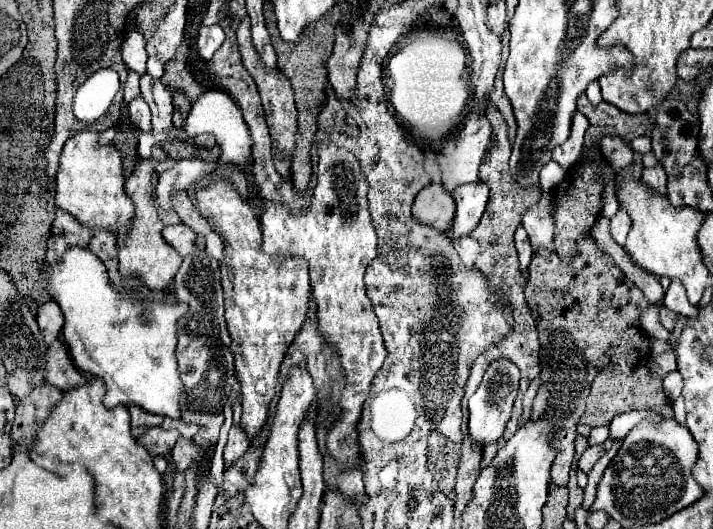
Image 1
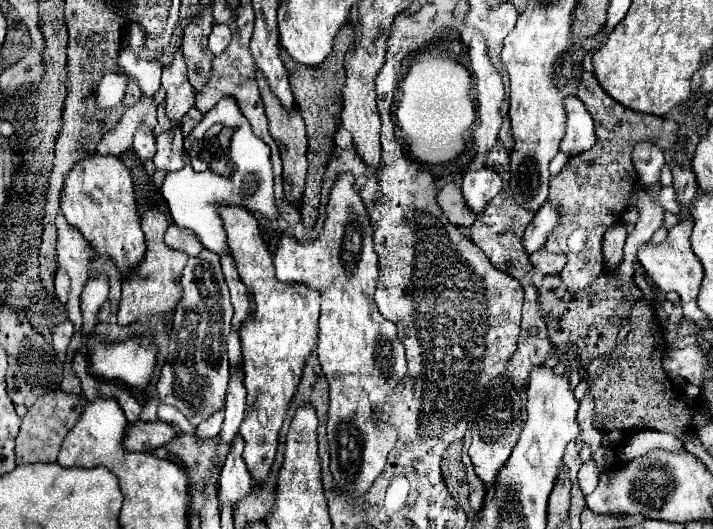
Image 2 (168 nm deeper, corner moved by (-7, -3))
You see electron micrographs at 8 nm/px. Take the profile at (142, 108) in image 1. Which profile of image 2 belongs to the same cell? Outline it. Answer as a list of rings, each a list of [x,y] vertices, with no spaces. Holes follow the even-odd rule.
[[[139,128],[139,132],[135,134],[135,142],[133,142],[133,150],[141,160],[153,158],[155,156],[155,138],[151,130]]]

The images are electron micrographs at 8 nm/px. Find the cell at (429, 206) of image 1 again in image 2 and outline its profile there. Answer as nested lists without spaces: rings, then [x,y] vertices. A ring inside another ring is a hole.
[[[447,182],[443,186],[437,196],[437,204],[455,226],[471,226],[477,220],[477,214],[467,206],[461,188],[455,182]]]

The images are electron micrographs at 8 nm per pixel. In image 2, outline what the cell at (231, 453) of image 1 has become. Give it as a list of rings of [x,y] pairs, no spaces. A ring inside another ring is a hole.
[[[237,434],[219,474],[219,510],[223,510],[225,504],[237,506],[253,488],[253,478],[247,474],[247,466],[241,458],[243,446],[243,438]]]

